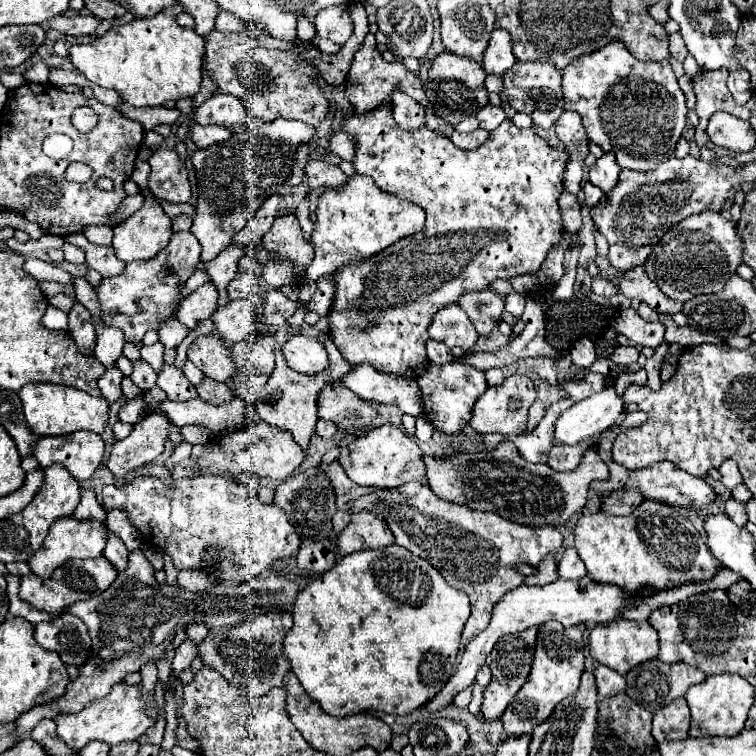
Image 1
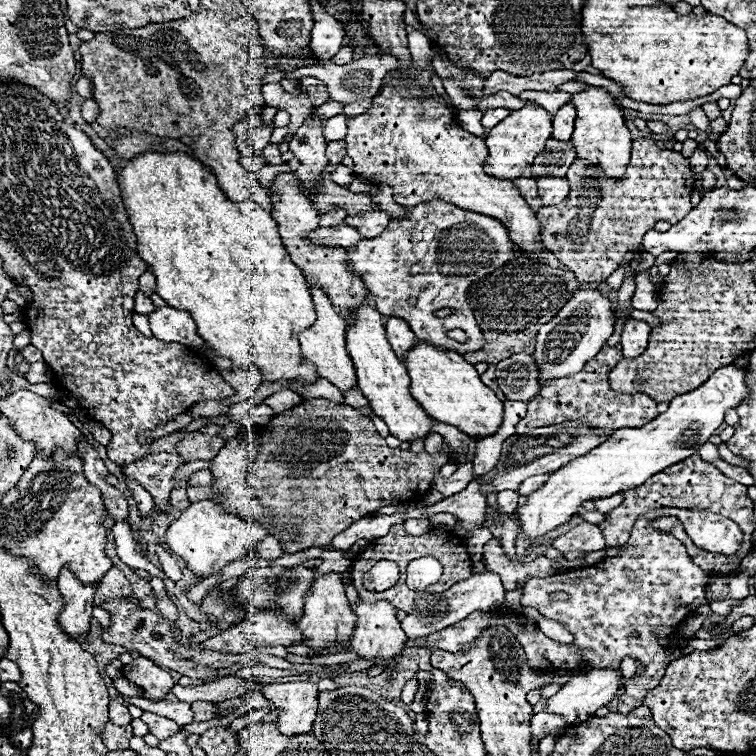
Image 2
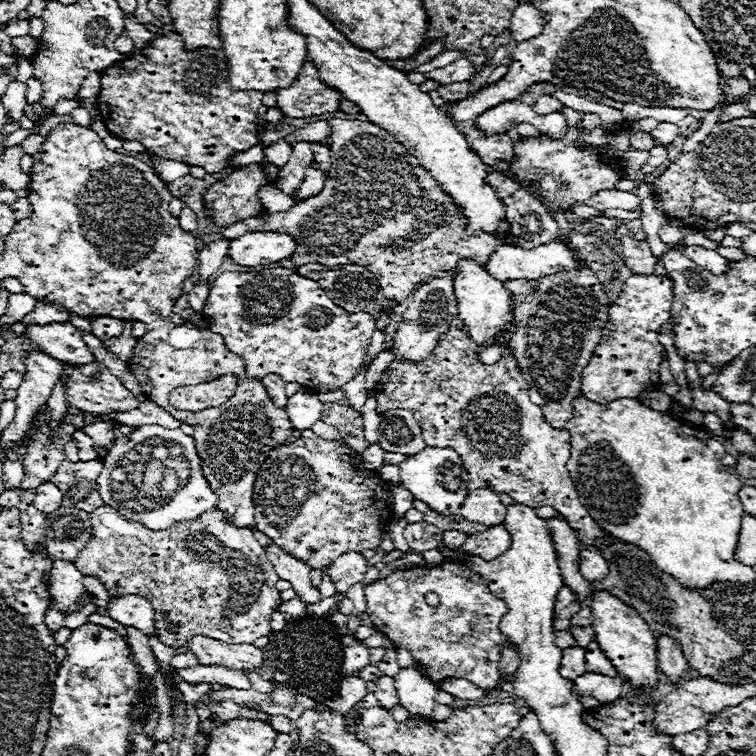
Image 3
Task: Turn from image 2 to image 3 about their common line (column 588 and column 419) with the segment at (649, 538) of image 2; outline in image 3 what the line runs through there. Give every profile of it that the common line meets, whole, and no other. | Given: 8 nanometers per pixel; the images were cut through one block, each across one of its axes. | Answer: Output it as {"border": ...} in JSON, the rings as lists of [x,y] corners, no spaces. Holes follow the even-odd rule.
{"border":[[[444,560],[436,568],[396,570],[382,582],[368,584],[364,594],[368,602],[366,614],[372,626],[392,640],[396,648],[410,650],[416,668],[424,670],[434,684],[446,678],[466,678],[486,692],[496,688],[500,680],[500,650],[506,642],[498,630],[498,622],[508,606],[466,564]],[[428,592],[440,596],[438,606],[426,602]]]}

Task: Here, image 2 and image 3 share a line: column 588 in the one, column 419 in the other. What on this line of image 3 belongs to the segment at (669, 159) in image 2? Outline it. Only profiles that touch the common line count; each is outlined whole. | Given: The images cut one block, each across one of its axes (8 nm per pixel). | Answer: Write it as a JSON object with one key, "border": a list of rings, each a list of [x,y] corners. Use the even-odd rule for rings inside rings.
{"border":[[[332,118],[328,120],[330,128],[332,128],[332,134],[330,134],[330,168],[328,168],[328,178],[326,178],[326,184],[322,188],[322,192],[318,192],[316,196],[310,196],[310,198],[304,198],[300,202],[296,202],[288,212],[274,212],[274,214],[268,214],[268,212],[262,212],[260,216],[252,216],[252,218],[246,218],[246,220],[240,220],[236,224],[232,224],[230,228],[222,230],[224,238],[236,238],[240,234],[246,234],[246,232],[252,232],[252,230],[280,230],[280,232],[286,232],[290,234],[292,238],[296,238],[296,250],[292,254],[292,260],[296,266],[304,266],[304,264],[310,264],[310,262],[320,262],[322,266],[336,266],[336,264],[358,264],[358,266],[366,266],[380,282],[380,288],[384,292],[386,298],[394,298],[396,302],[404,302],[406,296],[412,294],[414,286],[418,282],[422,282],[426,276],[434,274],[436,270],[456,270],[458,262],[464,260],[464,258],[470,258],[478,264],[484,264],[488,260],[488,254],[492,254],[492,250],[498,246],[498,240],[492,238],[490,234],[478,234],[478,236],[468,236],[464,234],[464,220],[460,218],[460,210],[454,206],[452,198],[448,198],[448,194],[444,194],[440,190],[440,186],[436,184],[434,178],[430,178],[426,174],[426,170],[420,166],[420,162],[416,162],[416,158],[412,158],[412,154],[392,138],[392,134],[388,134],[386,130],[382,130],[380,126],[372,124],[372,122],[362,122],[362,120],[340,120],[340,118]]]}

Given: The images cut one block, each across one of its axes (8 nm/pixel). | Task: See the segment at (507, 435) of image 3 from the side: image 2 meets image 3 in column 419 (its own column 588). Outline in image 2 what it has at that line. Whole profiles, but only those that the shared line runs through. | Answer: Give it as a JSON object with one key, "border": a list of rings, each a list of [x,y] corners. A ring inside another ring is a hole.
{"border":[[[604,346],[596,358],[588,361],[584,368],[566,378],[548,380],[536,398],[528,402],[528,414],[518,424],[518,434],[528,434],[532,428],[560,424],[564,420],[584,420],[600,430],[618,430],[624,426],[644,426],[644,422],[656,418],[656,402],[646,394],[618,394],[610,388],[609,372],[622,360],[618,346]]]}

